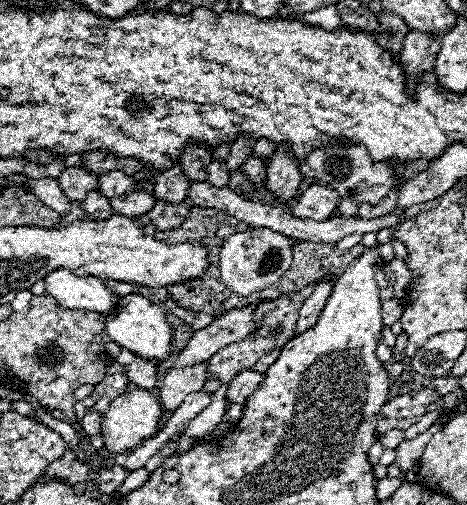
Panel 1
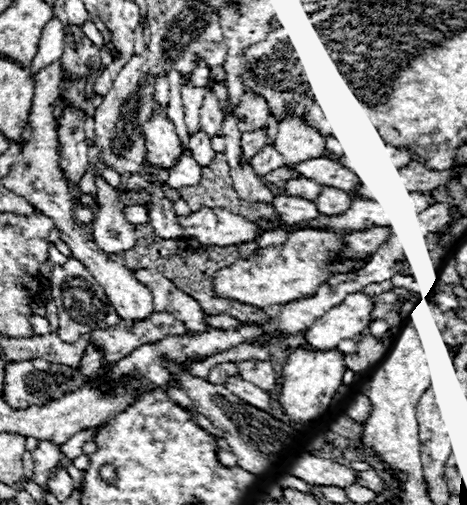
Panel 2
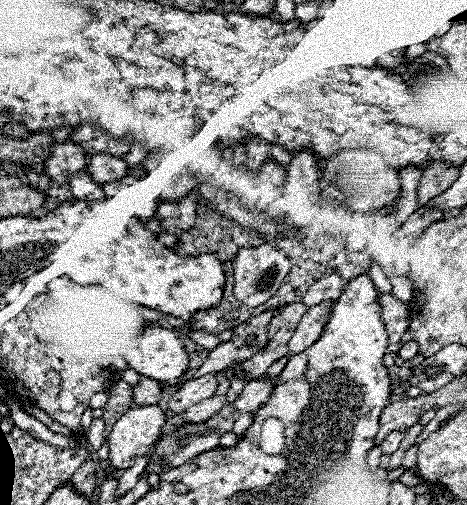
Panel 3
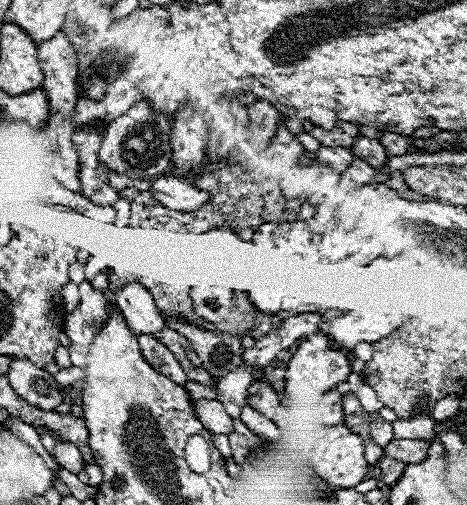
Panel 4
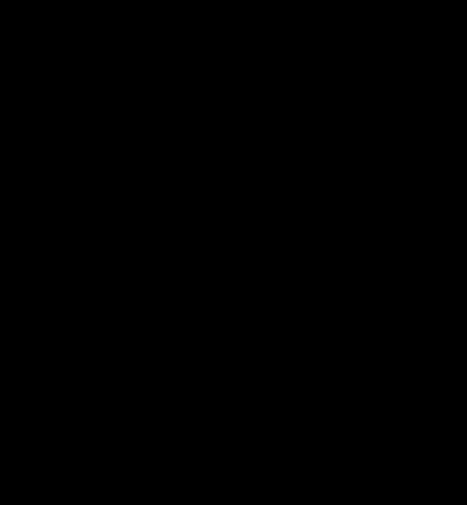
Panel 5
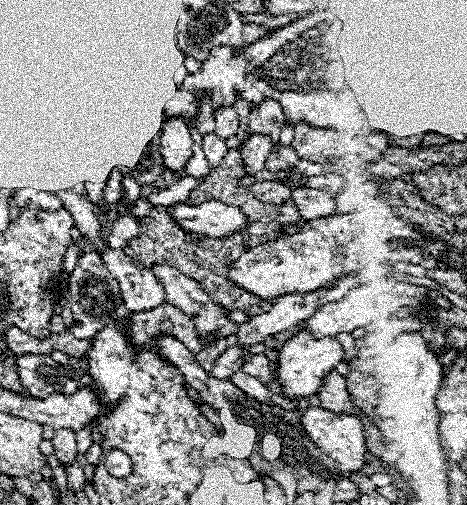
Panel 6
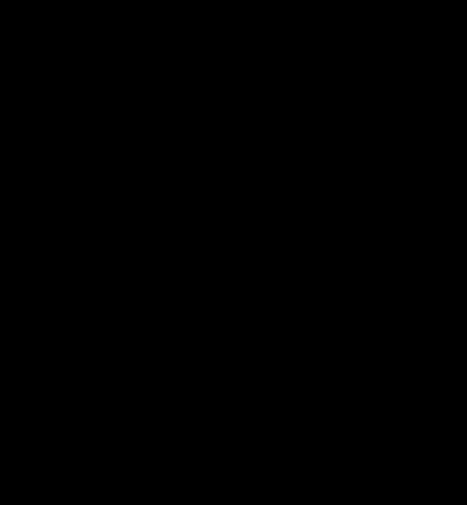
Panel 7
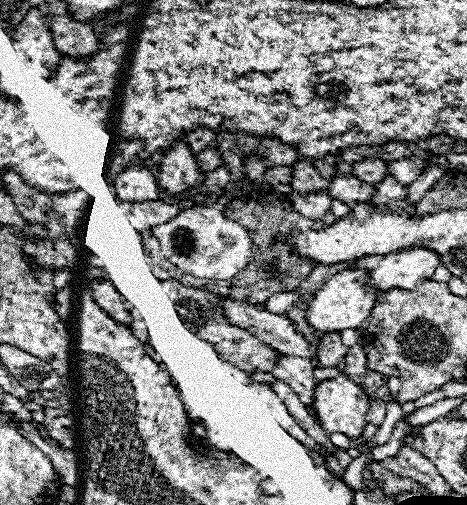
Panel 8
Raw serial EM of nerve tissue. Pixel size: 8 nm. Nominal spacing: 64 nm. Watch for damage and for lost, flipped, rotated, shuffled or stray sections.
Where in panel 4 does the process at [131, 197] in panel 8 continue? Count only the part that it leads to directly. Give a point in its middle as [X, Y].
[178, 197]

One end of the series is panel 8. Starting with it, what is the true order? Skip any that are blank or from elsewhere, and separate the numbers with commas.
8, 1, 3, 4, 6, 2

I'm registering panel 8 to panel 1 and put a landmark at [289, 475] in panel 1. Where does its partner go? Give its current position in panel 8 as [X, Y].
[136, 486]

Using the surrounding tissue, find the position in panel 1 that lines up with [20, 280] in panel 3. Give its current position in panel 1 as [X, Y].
[31, 286]

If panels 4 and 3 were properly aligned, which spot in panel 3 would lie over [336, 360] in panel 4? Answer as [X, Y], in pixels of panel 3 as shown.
[142, 355]

